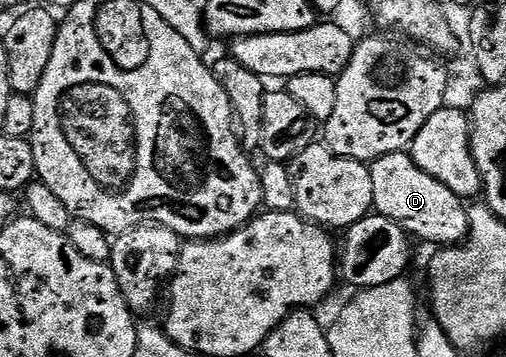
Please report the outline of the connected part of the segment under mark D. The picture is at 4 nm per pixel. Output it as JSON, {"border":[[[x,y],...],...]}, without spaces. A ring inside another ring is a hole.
{"border":[[[410,153],[386,154],[370,163],[373,180],[373,210],[395,221],[401,229],[416,238],[436,242],[446,248],[462,243],[469,234],[468,207],[464,199],[456,196],[449,187],[425,172],[411,158]]]}

